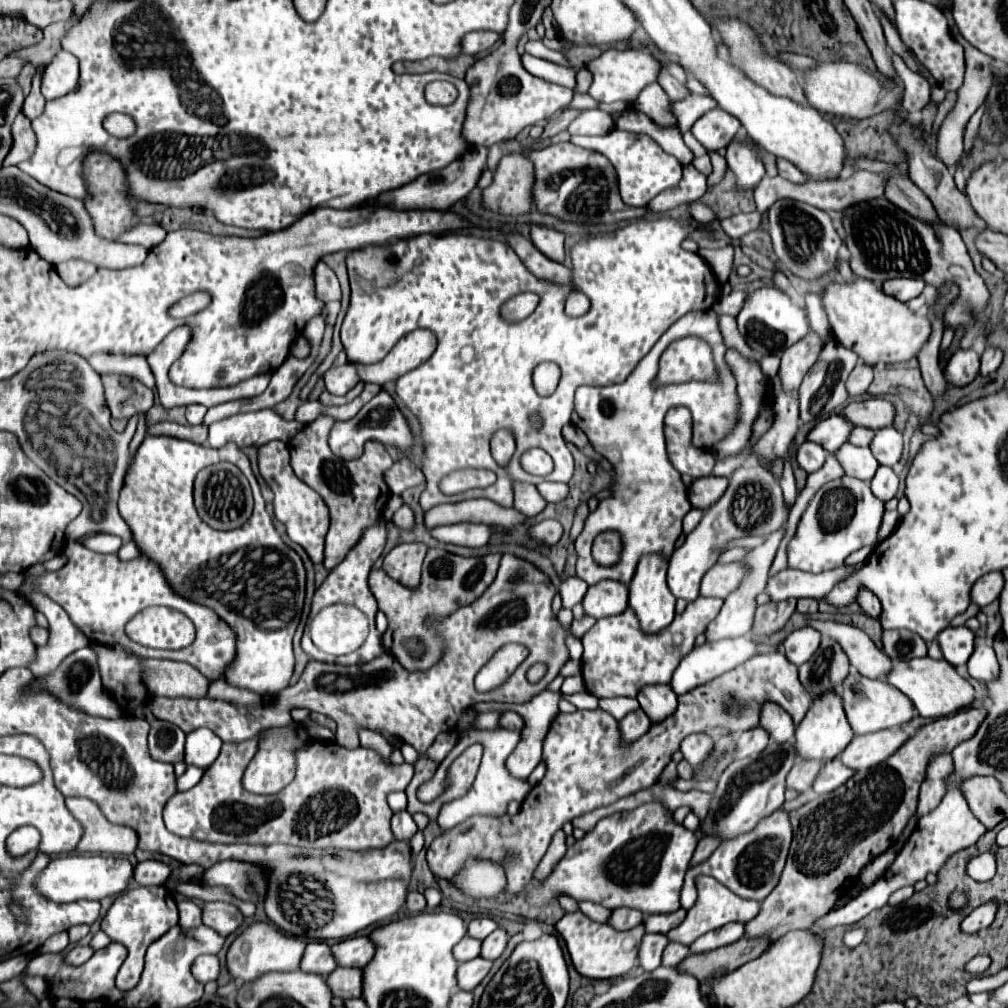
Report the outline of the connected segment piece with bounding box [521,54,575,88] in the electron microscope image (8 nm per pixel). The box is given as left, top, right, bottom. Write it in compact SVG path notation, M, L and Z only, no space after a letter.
M523 54L521 60L523 60L525 70L531 72L533 76L537 76L541 80L547 80L547 82L553 82L553 84L575 88L575 70L573 68L565 68L565 66L547 62L547 60L535 58L531 54Z

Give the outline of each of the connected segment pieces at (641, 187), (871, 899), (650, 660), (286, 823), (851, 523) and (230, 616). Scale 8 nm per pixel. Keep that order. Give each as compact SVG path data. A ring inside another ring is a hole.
M611 130L605 136L571 136L571 142L587 150L597 150L599 154L607 156L607 160L617 170L619 192L621 192L623 202L635 208L643 208L653 196L661 194L667 188L675 188L683 176L681 174L683 166L679 164L679 160L663 152L663 148L659 148L659 144L655 144L647 134Z
M951 786L949 792L943 796L941 804L935 810L931 810L929 814L919 818L915 832L903 844L903 848L899 850L893 864L885 870L885 874L875 884L871 884L863 894L859 894L857 898L847 902L843 908L831 910L823 918L819 918L811 926L811 930L815 934L821 934L821 932L827 932L829 928L835 928L835 926L853 926L855 922L865 918L871 910L883 908L895 890L899 890L903 886L913 886L917 880L923 880L929 872L935 874L951 854L975 844L981 834L985 834L985 826L973 816L973 812L969 810L961 792L955 786Z
M699 596L687 605L682 614L676 615L663 632L655 636L641 634L637 618L629 608L619 616L597 620L593 628L581 638L585 648L581 658L581 672L587 692L591 692L599 700L615 696L635 698L643 686L667 684L681 658L691 652L696 637L705 632L722 604L723 600L720 598Z
M265 732L247 740L247 742L225 742L221 748L219 758L205 770L201 784L191 788L189 792L173 794L163 810L163 820L169 832L185 838L197 838L201 842L211 844L289 844L297 848L347 848L347 850L369 850L369 848L385 848L391 844L393 832L389 828L389 820L393 816L387 794L393 790L405 790L414 775L414 767L403 763L393 766L385 762L375 750L357 746L357 748L343 748L337 742L321 742L311 740L297 746L295 762L297 772L295 780L285 786L279 794L273 796L255 796L241 788L243 770L249 764L249 758L255 756L259 744L265 740Z
M843 476L823 484L811 498L801 522L787 546L787 568L821 574L845 566L845 558L869 544L877 544L877 530L883 516L883 502L877 500L867 482Z
M147 434L135 454L135 460L121 488L119 514L131 528L133 540L137 542L141 552L161 566L173 590L179 592L181 596L187 596L189 600L195 600L199 604L213 608L235 630L237 654L235 654L235 660L229 664L229 670L225 672L225 680L229 684L249 688L257 694L273 694L273 692L287 688L293 676L293 668L295 668L291 642L299 626L303 602L305 602L305 566L299 554L293 548L289 548L281 540L279 532L275 530L271 516L265 510L265 500L261 496L255 474L251 470L249 458L235 444L227 444L225 448L217 448L217 450L215 448L207 450L189 440ZM217 462L235 464L247 476L251 490L253 490L253 498L255 498L255 508L253 508L251 518L241 528L229 530L229 532L219 532L207 526L199 518L193 506L193 480L197 472Z

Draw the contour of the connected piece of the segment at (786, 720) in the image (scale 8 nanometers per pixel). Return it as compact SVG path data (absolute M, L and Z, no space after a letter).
M771 702L763 706L759 726L769 732L769 738L775 744L785 744L795 734L795 724L793 724L791 716L781 706L771 704Z

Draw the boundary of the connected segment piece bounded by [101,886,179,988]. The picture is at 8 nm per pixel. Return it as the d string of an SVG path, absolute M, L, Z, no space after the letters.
M153 886L153 888L129 888L121 892L105 918L101 920L101 930L113 940L121 942L127 948L127 960L119 968L117 974L117 988L135 988L139 984L141 972L144 968L145 950L151 942L155 942L159 936L163 936L169 928L177 925L179 914L176 901L170 890L165 886Z

